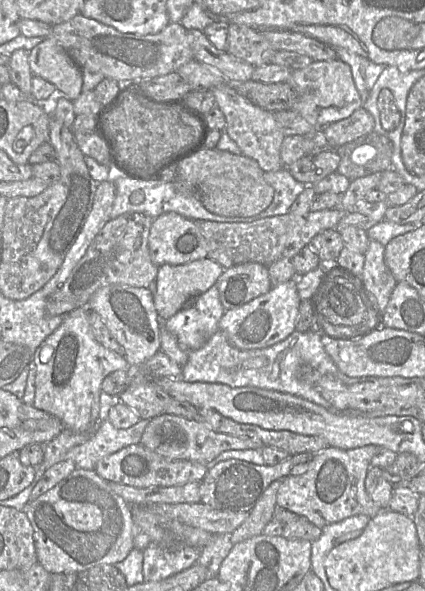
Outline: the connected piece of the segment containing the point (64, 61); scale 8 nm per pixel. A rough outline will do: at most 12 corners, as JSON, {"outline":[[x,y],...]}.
{"outline":[[52,38],[29,51],[33,75],[74,101],[81,68]]}

